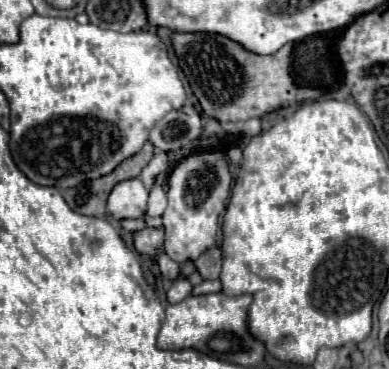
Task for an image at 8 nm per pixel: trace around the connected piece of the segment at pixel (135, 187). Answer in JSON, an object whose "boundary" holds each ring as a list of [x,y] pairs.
{"boundary":[[[141,179],[121,181],[113,187],[109,195],[107,211],[115,221],[139,219],[147,211],[147,197],[149,197],[149,191],[141,183]]]}

